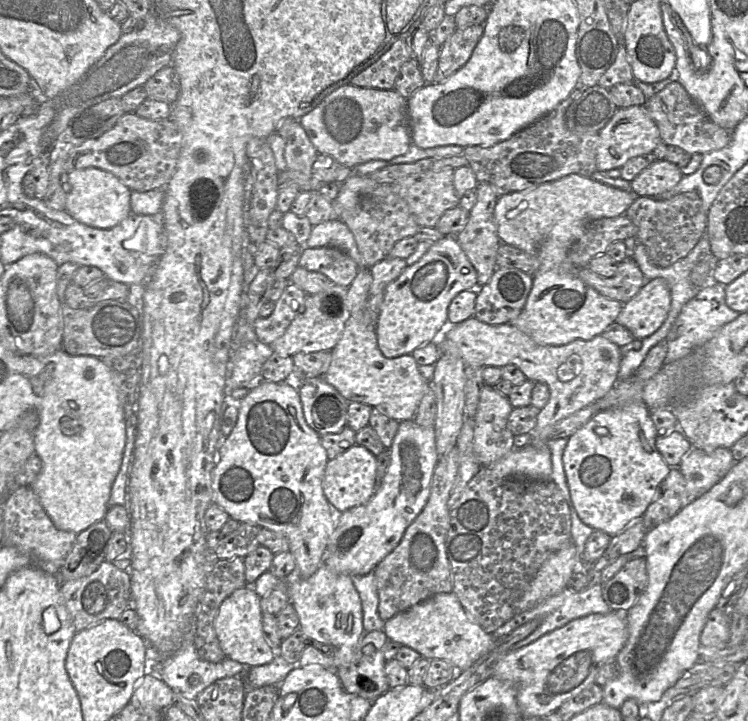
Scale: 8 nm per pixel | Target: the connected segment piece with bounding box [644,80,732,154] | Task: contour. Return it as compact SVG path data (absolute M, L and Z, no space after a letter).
M677 80L648 98L644 107L657 125L662 141L667 145L678 146L687 153L705 154L719 150L731 140L732 131L714 123Z

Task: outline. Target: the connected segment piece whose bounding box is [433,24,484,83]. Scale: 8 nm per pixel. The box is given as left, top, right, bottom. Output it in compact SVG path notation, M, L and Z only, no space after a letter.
M483 24L456 29L440 48L438 68L433 83L442 83L471 57L484 32Z

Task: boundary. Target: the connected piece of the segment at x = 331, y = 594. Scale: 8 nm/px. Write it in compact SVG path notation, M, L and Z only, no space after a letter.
M325 562L309 577L303 578L290 574L286 578L277 578L269 571L262 573L252 587L260 597L264 597L280 581L285 581L290 603L299 617L299 628L305 636L306 647L299 661L299 666L321 665L334 670L348 663L366 633L363 629L363 611L360 596L354 587L352 577L337 573Z

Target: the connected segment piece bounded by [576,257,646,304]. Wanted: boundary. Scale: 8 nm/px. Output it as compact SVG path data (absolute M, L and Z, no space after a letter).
M632 257L619 263L613 277L603 277L589 267L578 267L578 277L603 296L614 299L622 304L630 301L646 283L646 279Z

